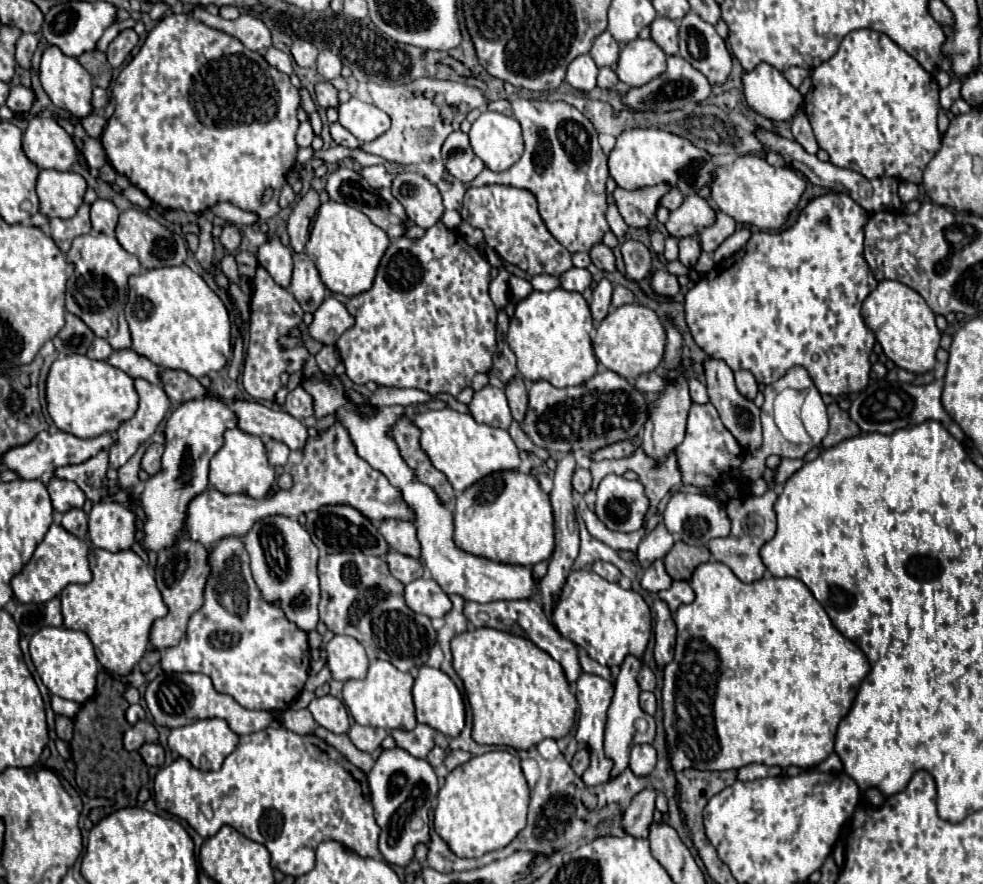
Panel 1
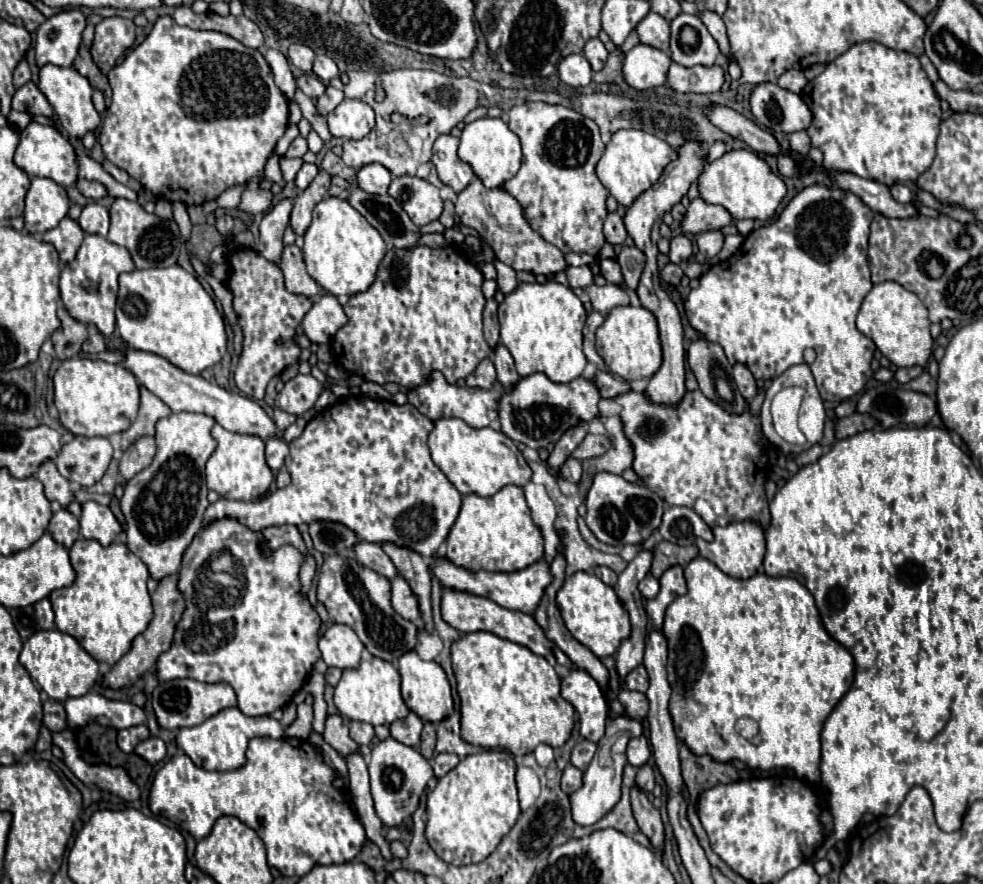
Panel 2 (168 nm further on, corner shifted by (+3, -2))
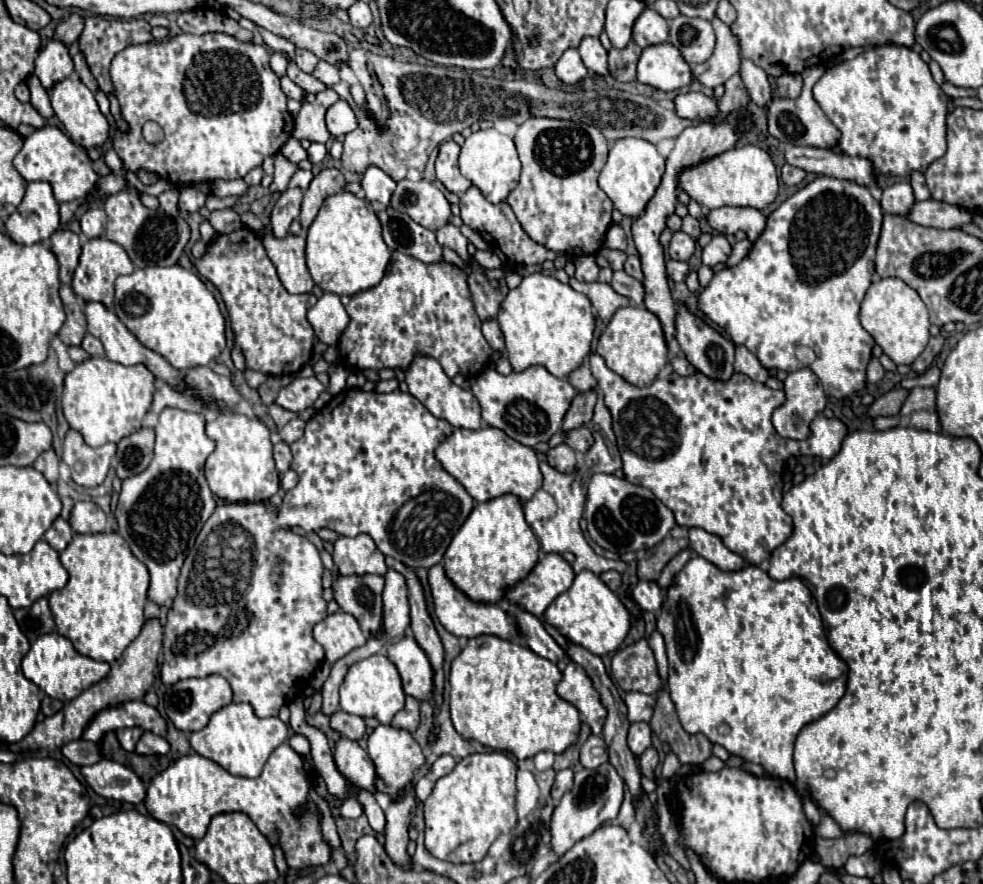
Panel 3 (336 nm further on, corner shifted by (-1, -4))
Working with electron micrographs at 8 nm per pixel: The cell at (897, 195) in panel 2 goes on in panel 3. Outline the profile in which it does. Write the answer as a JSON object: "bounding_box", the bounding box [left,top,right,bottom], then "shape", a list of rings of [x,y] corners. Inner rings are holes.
{"bounding_box":[881,181,915,215],"shape":[[[901,181],[883,189],[883,197],[881,197],[883,211],[893,213],[893,215],[905,215],[911,203],[915,203],[913,187],[907,181]]]}

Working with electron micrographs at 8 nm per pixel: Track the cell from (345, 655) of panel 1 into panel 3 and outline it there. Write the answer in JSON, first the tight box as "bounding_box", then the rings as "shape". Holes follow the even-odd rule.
{"bounding_box":[313,611,367,665],"shape":[[[337,611],[323,619],[323,623],[317,623],[313,629],[313,637],[325,649],[327,665],[333,665],[353,649],[367,643],[367,637],[359,629],[355,617],[343,611]]]}

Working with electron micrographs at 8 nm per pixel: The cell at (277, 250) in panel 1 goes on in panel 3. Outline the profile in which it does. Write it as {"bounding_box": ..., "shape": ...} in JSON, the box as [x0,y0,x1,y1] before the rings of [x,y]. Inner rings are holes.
{"bounding_box":[271,189,303,239],"shape":[[[287,189],[277,199],[273,211],[271,211],[271,233],[277,239],[283,239],[289,233],[289,225],[295,217],[299,217],[303,191],[301,189]]]}

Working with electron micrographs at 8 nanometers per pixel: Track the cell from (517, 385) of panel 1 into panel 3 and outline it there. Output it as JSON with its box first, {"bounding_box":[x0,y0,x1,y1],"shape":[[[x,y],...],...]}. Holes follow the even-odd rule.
{"bounding_box":[483,319,505,355],"shape":[[[491,319],[491,321],[483,323],[483,335],[485,335],[485,339],[487,339],[487,343],[491,345],[493,351],[505,355],[503,333],[501,333],[501,329],[499,329],[499,325],[497,325],[497,319]]]}

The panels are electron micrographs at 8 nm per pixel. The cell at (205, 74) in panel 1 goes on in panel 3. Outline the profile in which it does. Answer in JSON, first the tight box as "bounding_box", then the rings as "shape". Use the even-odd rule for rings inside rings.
{"bounding_box":[111,33,293,189],"shape":[[[179,33],[159,43],[131,45],[115,55],[111,63],[111,81],[113,95],[121,105],[121,117],[129,125],[129,131],[115,129],[113,135],[113,149],[123,161],[123,169],[155,173],[177,189],[201,181],[243,179],[251,169],[259,167],[265,157],[277,153],[293,131],[287,97],[279,87],[279,77],[269,67],[269,51],[225,33]],[[147,121],[155,121],[163,127],[165,139],[161,143],[151,145],[145,141],[141,127]]]}

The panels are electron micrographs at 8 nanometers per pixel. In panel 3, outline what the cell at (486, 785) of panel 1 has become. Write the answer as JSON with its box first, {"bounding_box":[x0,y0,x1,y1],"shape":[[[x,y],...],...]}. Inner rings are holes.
{"bounding_box":[423,753,517,863],"shape":[[[475,753],[463,757],[449,775],[435,783],[423,803],[427,851],[449,863],[481,861],[491,843],[517,823],[515,773],[517,763],[505,753]]]}

